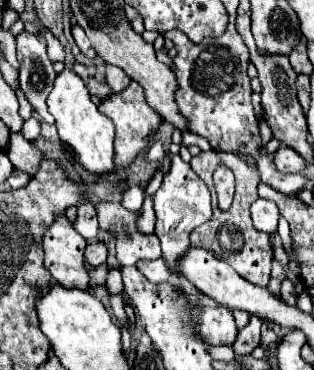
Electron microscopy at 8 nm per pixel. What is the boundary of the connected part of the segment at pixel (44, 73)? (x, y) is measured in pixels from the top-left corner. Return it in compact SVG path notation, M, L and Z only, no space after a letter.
M21 32L17 36L17 60L19 60L19 82L21 90L31 102L33 110L39 112L39 116L47 124L55 124L47 110L47 96L51 92L55 70L45 50L45 40L41 36Z

